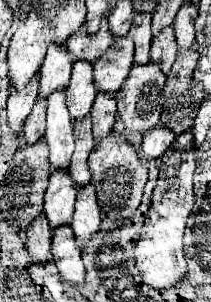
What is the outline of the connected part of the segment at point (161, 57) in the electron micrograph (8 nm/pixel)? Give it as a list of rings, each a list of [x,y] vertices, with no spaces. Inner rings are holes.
[[[172,26],[164,28],[158,36],[152,38],[152,50],[150,50],[150,62],[156,64],[164,74],[170,72],[174,60],[176,60],[176,38]]]

